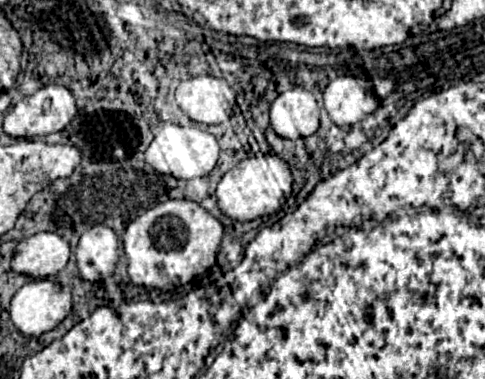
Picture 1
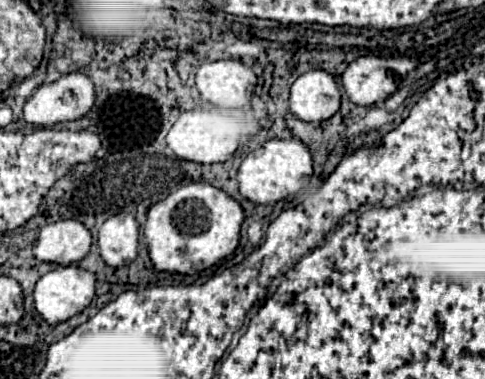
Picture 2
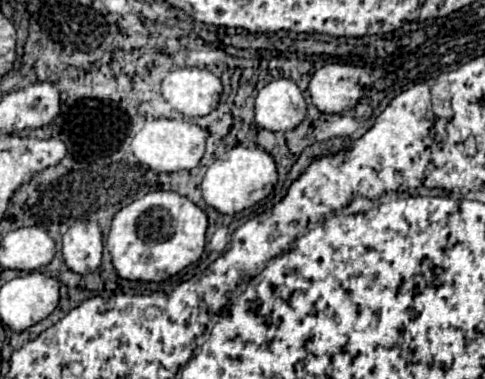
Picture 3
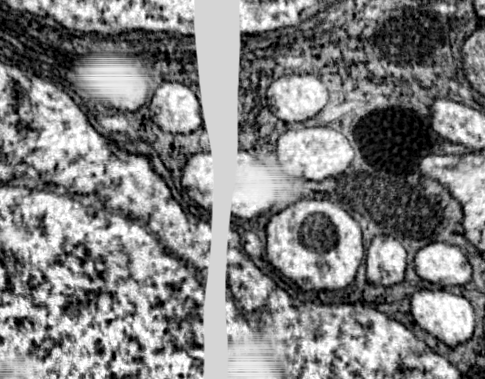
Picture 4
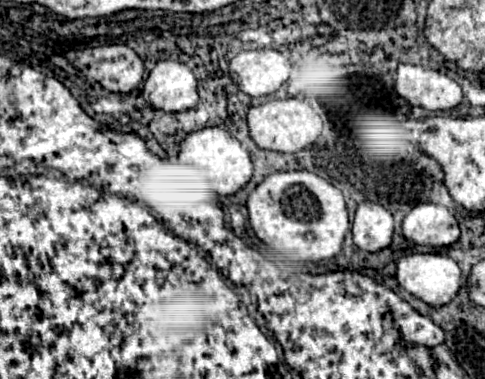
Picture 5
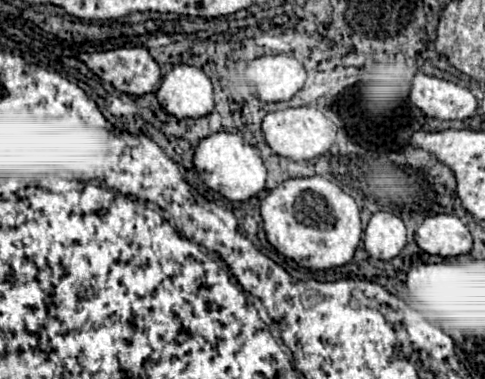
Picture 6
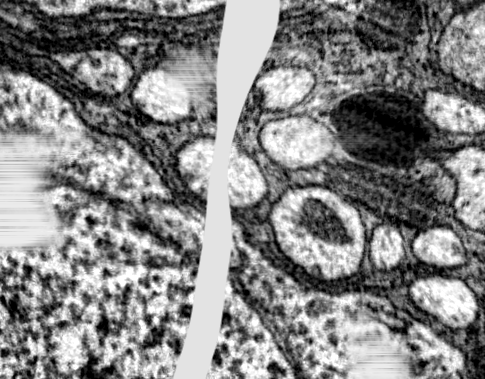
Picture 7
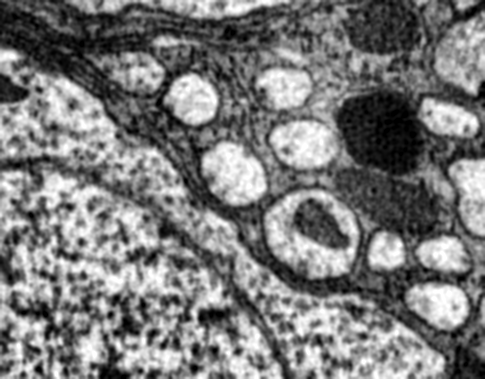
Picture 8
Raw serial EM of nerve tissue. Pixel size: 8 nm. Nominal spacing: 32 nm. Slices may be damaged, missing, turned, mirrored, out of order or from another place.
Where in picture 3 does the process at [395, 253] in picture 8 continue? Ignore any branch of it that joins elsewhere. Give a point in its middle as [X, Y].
[82, 246]

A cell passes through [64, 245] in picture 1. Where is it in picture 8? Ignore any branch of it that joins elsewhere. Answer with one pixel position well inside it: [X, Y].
[445, 254]

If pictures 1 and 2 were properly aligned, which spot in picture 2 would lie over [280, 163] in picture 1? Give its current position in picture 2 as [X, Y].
[303, 145]

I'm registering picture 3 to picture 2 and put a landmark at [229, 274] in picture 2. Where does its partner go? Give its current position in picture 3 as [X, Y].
[195, 282]

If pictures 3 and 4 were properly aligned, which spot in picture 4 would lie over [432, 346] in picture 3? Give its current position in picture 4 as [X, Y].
[17, 340]

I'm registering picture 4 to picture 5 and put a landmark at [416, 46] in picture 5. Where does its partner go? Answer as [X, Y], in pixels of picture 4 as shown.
[453, 85]

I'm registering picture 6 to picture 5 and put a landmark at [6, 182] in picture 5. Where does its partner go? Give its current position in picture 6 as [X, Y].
[17, 184]

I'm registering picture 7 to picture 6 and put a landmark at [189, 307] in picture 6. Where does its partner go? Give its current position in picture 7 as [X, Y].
[162, 310]

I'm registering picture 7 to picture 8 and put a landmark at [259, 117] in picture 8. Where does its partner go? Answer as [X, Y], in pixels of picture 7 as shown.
[256, 116]

